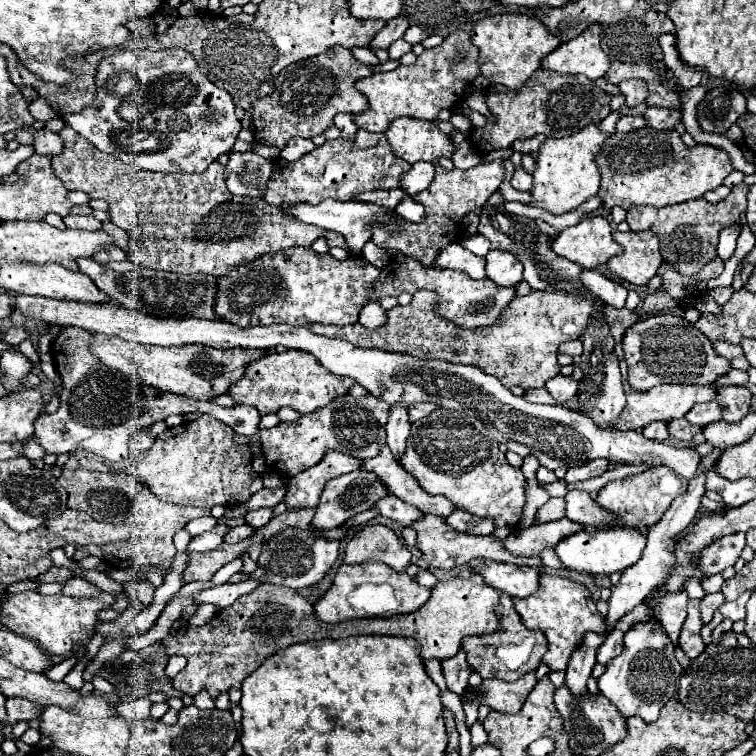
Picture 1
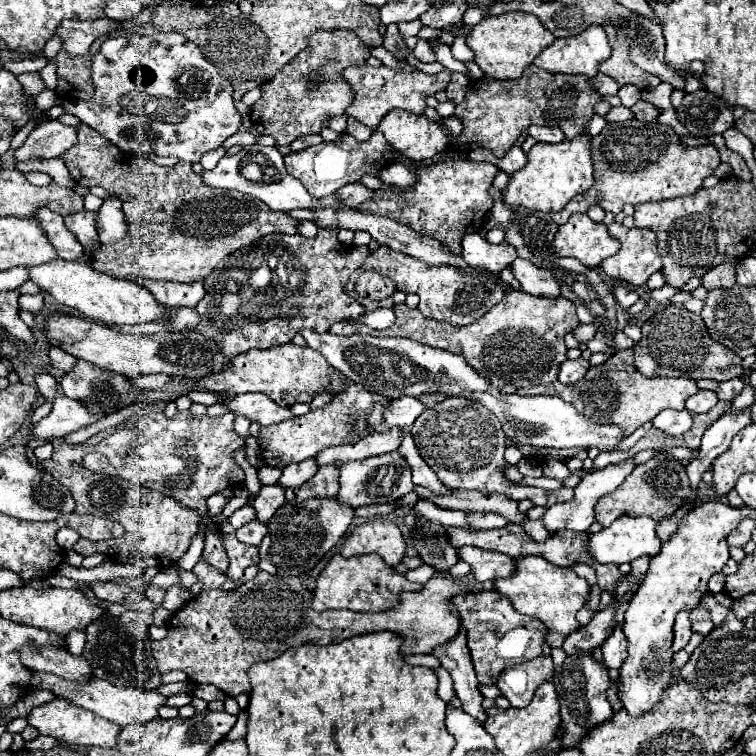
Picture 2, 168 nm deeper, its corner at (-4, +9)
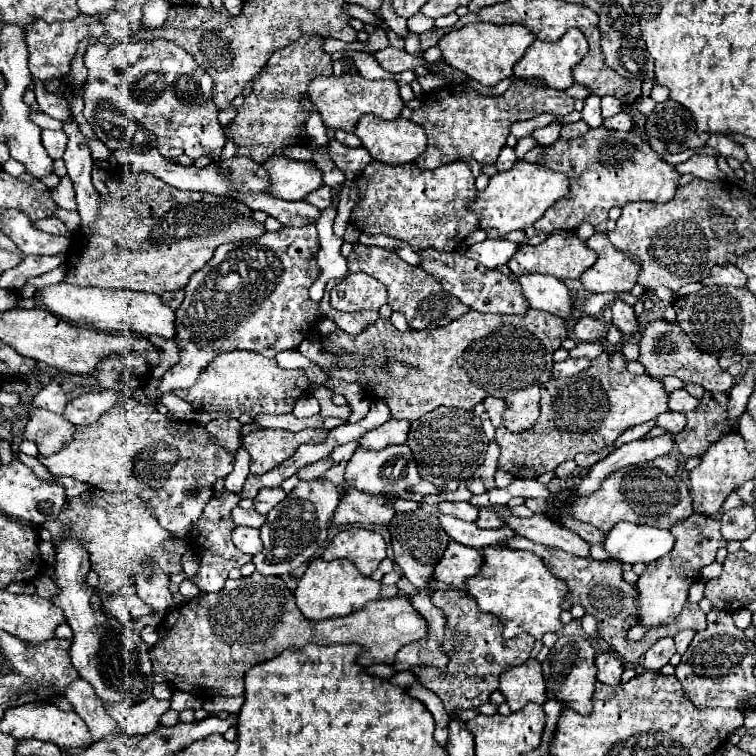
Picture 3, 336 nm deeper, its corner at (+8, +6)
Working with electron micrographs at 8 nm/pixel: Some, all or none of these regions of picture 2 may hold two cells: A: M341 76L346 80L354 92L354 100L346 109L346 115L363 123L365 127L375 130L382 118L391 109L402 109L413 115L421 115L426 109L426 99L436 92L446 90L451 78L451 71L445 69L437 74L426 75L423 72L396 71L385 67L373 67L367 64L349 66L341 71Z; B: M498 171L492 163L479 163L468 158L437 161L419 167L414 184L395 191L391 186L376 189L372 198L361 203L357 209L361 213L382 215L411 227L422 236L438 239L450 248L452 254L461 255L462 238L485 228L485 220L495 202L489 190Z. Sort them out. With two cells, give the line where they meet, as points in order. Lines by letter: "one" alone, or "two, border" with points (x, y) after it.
A: one
B: one

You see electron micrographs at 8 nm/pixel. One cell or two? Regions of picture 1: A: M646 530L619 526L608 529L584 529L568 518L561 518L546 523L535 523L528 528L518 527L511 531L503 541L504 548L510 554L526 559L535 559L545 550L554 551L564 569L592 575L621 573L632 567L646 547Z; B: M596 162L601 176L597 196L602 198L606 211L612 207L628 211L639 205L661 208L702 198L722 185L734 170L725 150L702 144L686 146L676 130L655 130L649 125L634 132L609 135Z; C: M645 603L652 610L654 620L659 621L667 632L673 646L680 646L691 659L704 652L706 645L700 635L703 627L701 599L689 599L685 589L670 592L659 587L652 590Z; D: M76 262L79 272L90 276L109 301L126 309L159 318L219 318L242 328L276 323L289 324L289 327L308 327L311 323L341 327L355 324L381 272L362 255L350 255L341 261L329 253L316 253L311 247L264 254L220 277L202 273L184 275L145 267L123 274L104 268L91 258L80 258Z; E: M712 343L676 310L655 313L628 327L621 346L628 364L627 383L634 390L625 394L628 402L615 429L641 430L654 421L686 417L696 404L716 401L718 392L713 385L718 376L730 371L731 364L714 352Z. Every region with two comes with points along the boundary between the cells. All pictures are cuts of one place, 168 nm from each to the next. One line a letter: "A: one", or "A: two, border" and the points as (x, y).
A: two, border (583, 529), (566, 535), (552, 549)
B: one
C: two, border (688, 598), (686, 601), (686, 617), (678, 634), (678, 645)
D: two, border (217, 277), (218, 291), (212, 310), (218, 317)
E: two, border (712, 385), (659, 383), (645, 390), (634, 390)

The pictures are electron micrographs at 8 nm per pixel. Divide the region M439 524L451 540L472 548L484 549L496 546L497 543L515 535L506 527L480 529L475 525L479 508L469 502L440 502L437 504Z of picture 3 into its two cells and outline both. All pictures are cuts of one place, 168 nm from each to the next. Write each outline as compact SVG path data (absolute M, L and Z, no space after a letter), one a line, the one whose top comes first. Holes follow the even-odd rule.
M455 501L455 502L440 502L437 504L438 510L442 514L448 514L451 516L456 516L460 520L475 523L477 515L479 514L479 508L469 502Z
M442 513L439 515L439 524L451 540L472 548L484 549L496 546L497 543L515 535L513 530L506 527L480 529L473 522L460 520L456 516Z

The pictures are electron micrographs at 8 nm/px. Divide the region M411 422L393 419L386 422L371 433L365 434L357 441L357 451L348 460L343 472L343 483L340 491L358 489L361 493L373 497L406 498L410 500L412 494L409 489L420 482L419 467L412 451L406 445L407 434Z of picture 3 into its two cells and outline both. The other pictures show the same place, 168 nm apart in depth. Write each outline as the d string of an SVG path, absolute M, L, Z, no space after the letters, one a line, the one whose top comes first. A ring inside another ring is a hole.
M393 419L391 422L386 422L379 428L375 428L371 433L365 434L357 441L357 450L378 451L406 443L407 434L411 422L405 420Z
M404 444L387 446L383 450L357 450L352 458L348 460L343 472L343 483L340 491L347 492L348 489L358 489L361 493L373 497L406 498L410 500L412 494L409 489L420 482L419 467L412 451Z

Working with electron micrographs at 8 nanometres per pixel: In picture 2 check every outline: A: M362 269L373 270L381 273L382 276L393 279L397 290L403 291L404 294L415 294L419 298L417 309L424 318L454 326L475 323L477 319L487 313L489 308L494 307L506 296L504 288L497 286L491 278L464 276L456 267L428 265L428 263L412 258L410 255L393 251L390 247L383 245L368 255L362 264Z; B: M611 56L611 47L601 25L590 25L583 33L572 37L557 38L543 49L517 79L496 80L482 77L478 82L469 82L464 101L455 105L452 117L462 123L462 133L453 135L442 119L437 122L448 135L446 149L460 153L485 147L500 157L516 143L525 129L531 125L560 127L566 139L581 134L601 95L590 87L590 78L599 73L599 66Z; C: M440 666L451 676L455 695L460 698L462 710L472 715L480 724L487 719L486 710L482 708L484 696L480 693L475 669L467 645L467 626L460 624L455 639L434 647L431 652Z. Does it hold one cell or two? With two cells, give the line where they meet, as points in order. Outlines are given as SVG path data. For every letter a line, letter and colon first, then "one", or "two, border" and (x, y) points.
A: one
B: two, border (533, 64), (545, 70), (566, 74), (584, 74), (589, 78)
C: one

